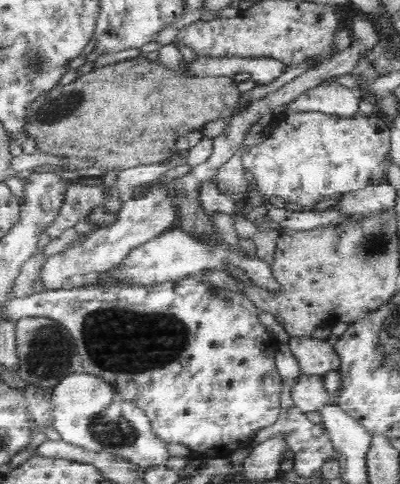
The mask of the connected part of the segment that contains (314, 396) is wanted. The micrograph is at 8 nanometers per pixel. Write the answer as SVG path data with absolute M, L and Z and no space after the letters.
M300 375L291 387L291 396L296 407L304 413L320 411L328 404L336 403L337 399L337 395L326 391L322 375Z

